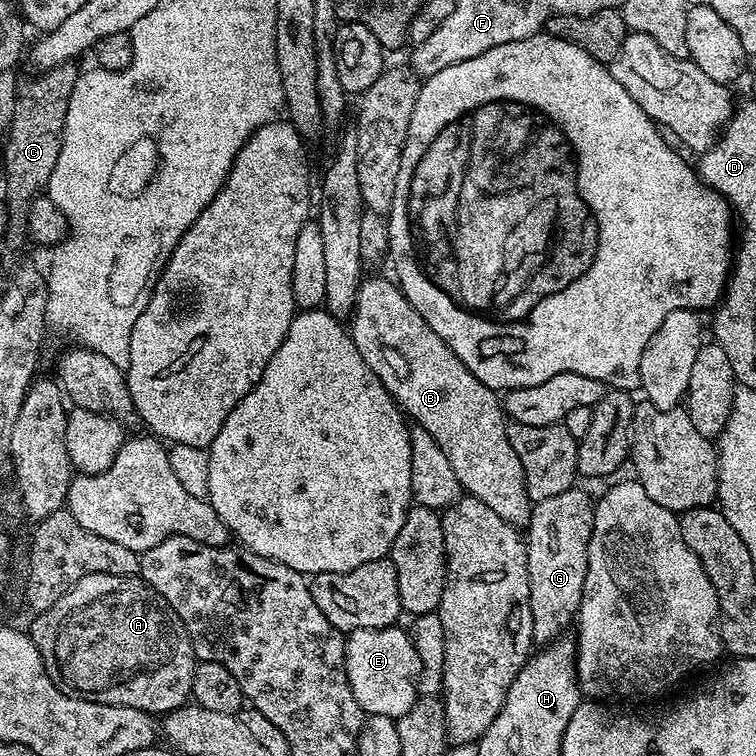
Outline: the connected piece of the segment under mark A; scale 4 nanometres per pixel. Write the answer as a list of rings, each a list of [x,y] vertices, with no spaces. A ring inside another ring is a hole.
[[[90,574],[86,578],[79,580],[69,592],[62,594],[62,598],[58,598],[58,602],[54,602],[54,606],[50,606],[50,610],[35,613],[33,620],[36,621],[33,622],[32,628],[30,627],[30,635],[34,646],[38,646],[38,654],[42,654],[42,662],[46,666],[46,674],[50,674],[54,677],[56,685],[59,686],[63,692],[81,698],[87,698],[90,702],[137,708],[149,714],[172,712],[176,708],[183,708],[185,704],[189,703],[192,695],[194,670],[198,663],[195,654],[192,652],[192,643],[188,635],[184,632],[183,626],[180,625],[178,614],[174,614],[174,610],[166,602],[166,598],[162,598],[158,595],[158,593],[156,593],[149,584],[145,584],[143,580],[131,576]]]

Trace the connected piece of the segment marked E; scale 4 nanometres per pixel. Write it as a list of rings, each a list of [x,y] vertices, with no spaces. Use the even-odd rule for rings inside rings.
[[[400,626],[367,628],[347,633],[344,641],[346,678],[358,706],[368,716],[388,716],[399,720],[418,699],[416,680],[420,677],[418,650],[414,650],[412,637]]]

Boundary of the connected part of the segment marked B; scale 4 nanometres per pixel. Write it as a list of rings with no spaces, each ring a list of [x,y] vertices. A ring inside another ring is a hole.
[[[369,275],[361,279],[360,289],[356,295],[356,309],[352,311],[350,317],[350,331],[354,346],[358,346],[358,354],[374,370],[374,374],[382,382],[382,386],[396,401],[401,412],[413,425],[426,430],[442,446],[442,454],[450,461],[450,467],[454,474],[458,474],[458,482],[461,489],[467,495],[478,498],[498,518],[502,518],[508,524],[515,526],[517,530],[527,529],[530,518],[532,517],[533,500],[528,496],[526,490],[526,478],[522,474],[522,462],[518,462],[518,454],[514,454],[514,446],[510,446],[508,437],[508,424],[502,407],[502,400],[493,389],[487,388],[430,330],[430,326],[410,306],[410,302],[405,298],[403,292],[391,279],[383,280],[380,276]]]

